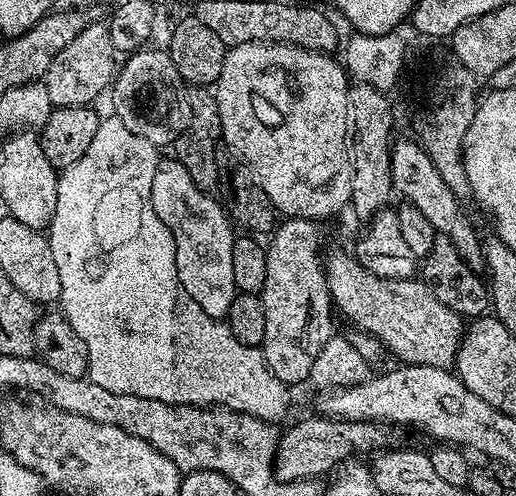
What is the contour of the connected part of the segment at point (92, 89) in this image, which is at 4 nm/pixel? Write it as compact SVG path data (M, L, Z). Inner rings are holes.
M98 22L79 30L79 34L75 34L75 38L71 38L59 54L55 54L45 71L43 82L54 108L83 108L92 105L93 99L112 85L118 71L119 54L115 46L111 46L109 25Z

